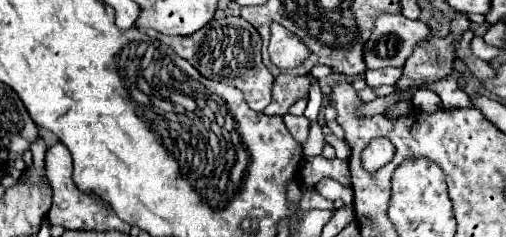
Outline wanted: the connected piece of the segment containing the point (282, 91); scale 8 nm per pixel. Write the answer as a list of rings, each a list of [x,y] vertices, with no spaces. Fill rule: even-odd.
[[[280,74],[272,86],[272,102],[262,112],[268,116],[286,114],[294,102],[308,98],[308,88],[310,88],[310,82],[306,76]]]

